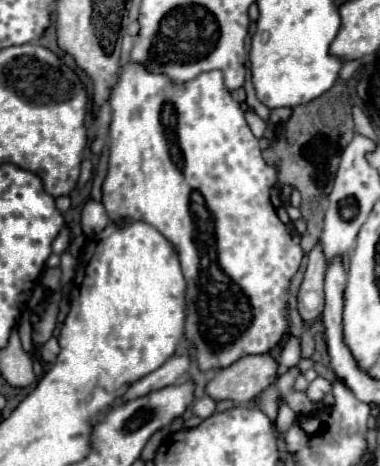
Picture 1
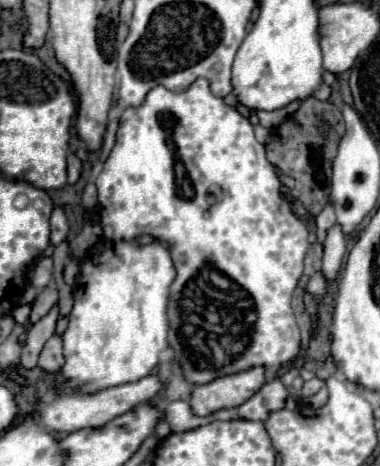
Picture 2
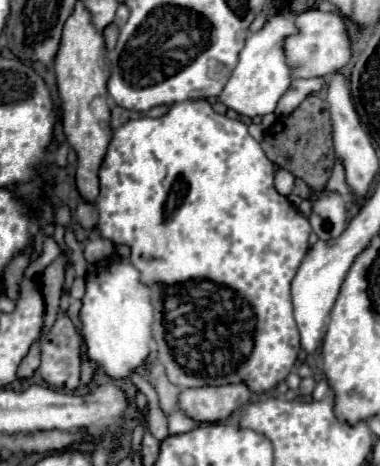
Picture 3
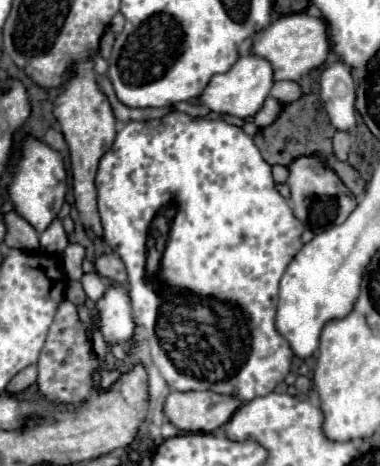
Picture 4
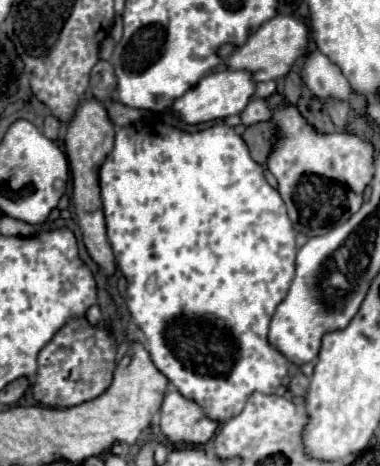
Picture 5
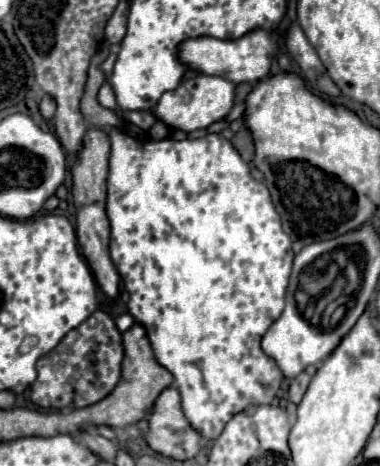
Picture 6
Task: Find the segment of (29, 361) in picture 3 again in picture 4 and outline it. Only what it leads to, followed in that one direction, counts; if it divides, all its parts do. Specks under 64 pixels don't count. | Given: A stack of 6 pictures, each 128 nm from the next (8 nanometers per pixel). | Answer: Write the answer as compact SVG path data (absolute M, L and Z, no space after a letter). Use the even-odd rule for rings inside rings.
M30 364L28 368L20 370L20 372L10 380L10 384L6 386L6 390L14 394L14 392L20 392L20 390L28 388L28 386L34 384L34 382L36 382L36 364Z

